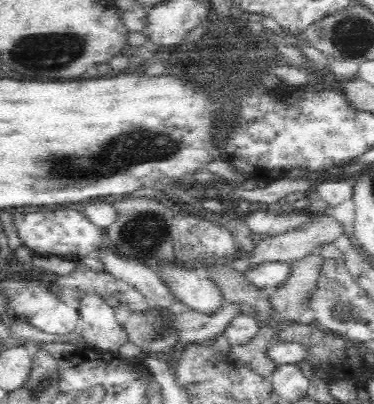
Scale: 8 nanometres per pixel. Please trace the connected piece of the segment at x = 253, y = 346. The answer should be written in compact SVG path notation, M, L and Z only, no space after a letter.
M271 326L259 328L257 335L245 345L230 346L230 355L259 374L262 379L271 380L277 366L273 360L265 356L265 351L279 335L277 328L271 328Z

